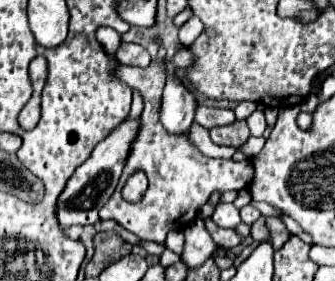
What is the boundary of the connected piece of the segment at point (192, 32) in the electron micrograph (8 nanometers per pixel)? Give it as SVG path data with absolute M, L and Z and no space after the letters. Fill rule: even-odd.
M191 17L191 19L179 29L179 41L189 47L189 45L201 35L201 31L203 31L203 23L201 23L197 17Z

